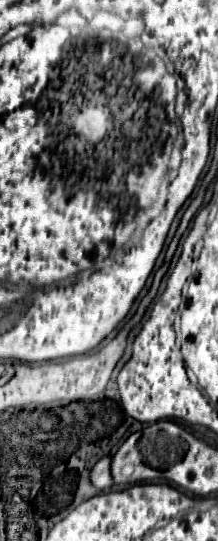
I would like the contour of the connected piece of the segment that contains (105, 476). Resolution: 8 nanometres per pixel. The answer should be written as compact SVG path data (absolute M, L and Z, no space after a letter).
M106 455L92 469L92 483L94 483L94 487L98 487L102 491L108 491L114 485L112 473L110 473L110 463L112 463L112 457Z

